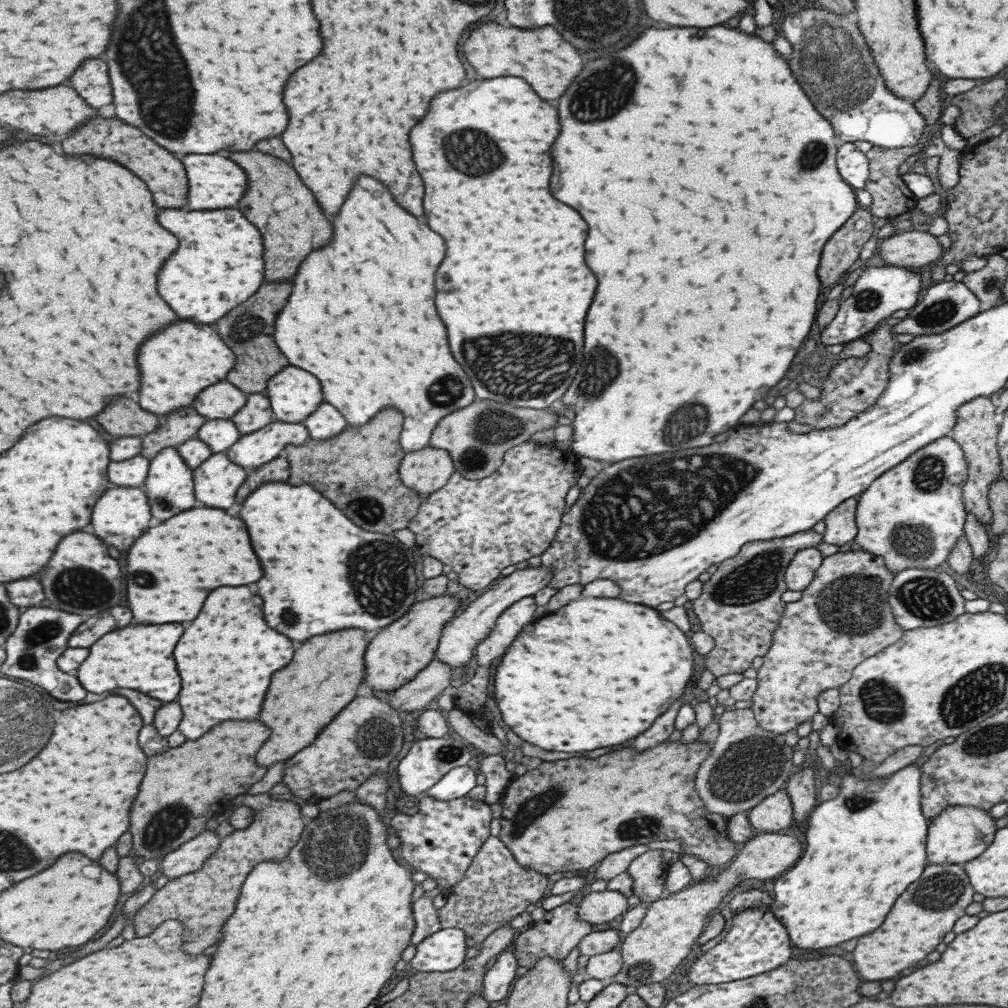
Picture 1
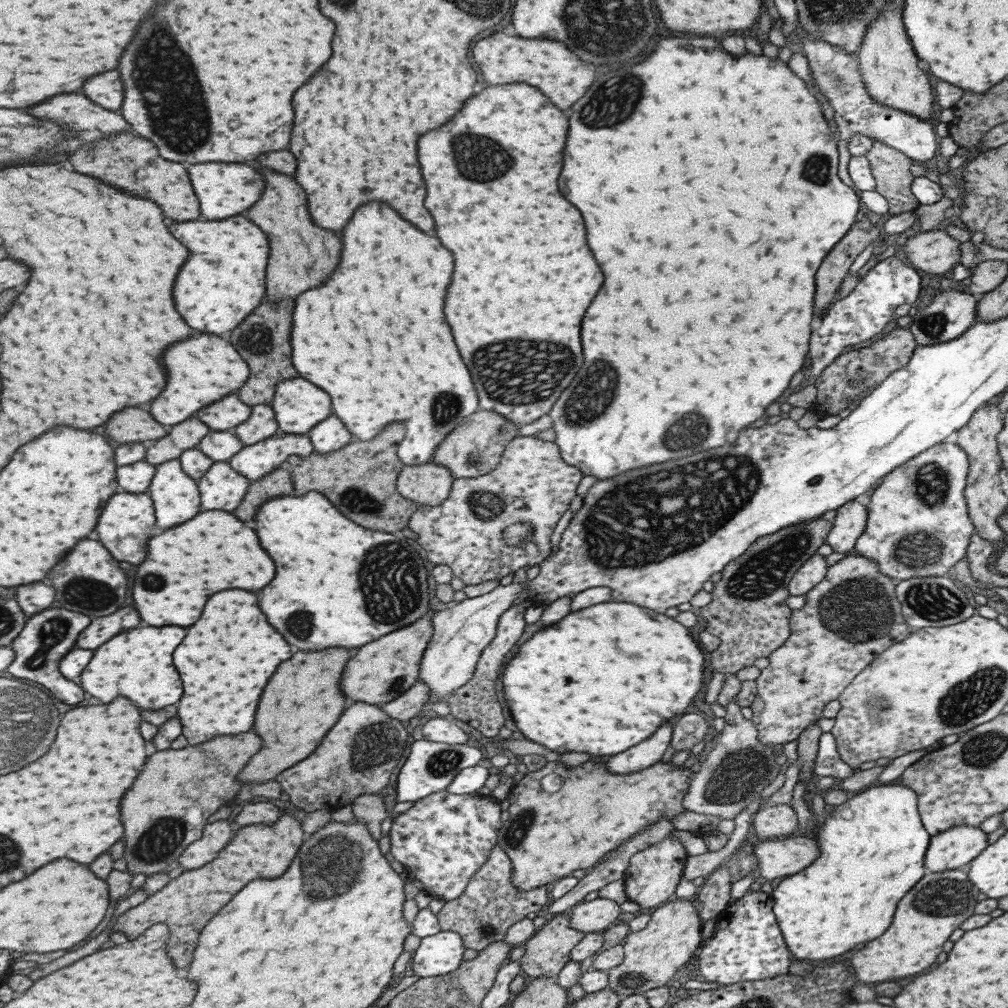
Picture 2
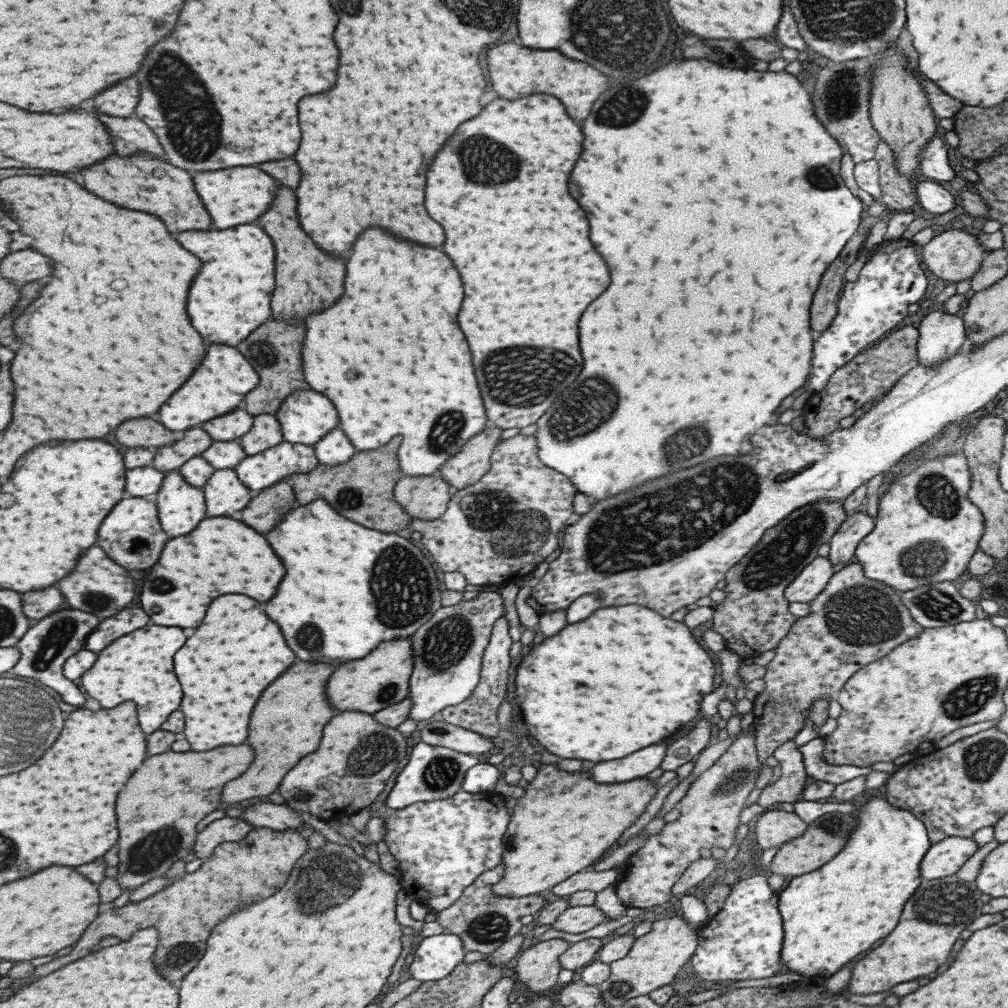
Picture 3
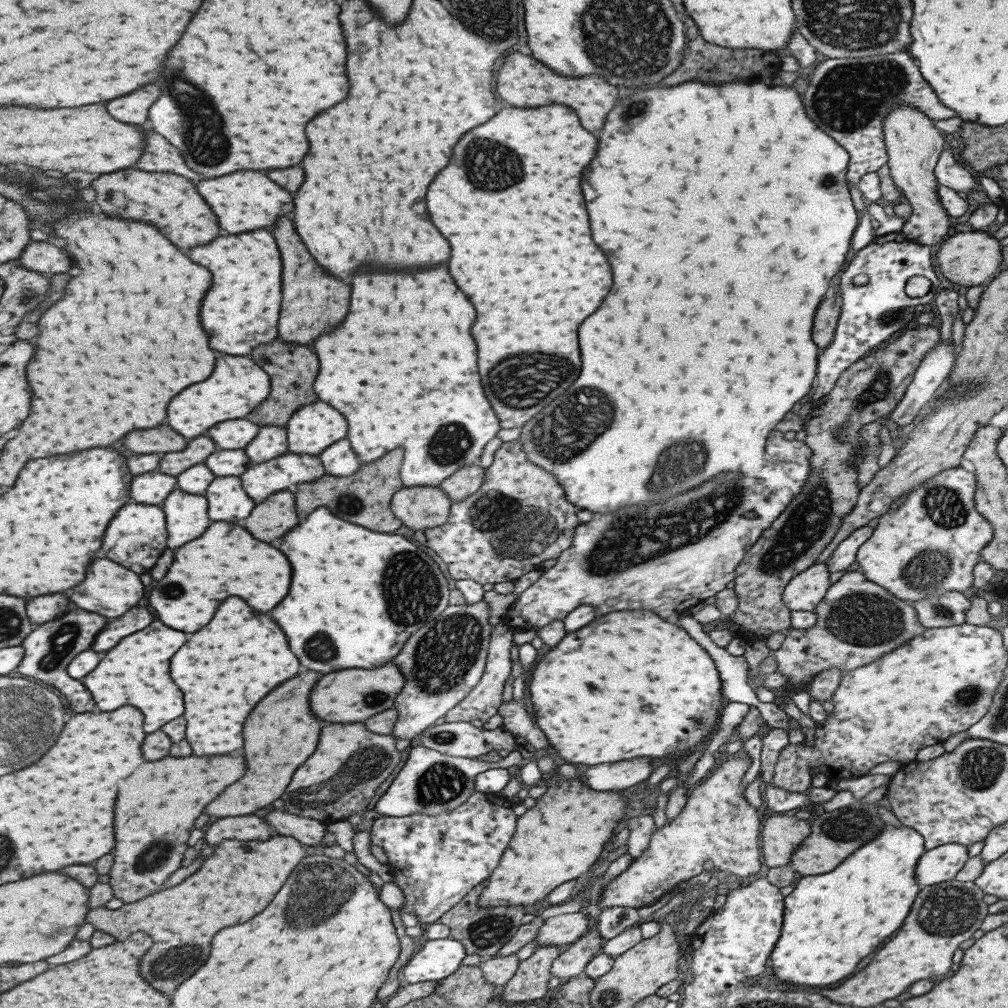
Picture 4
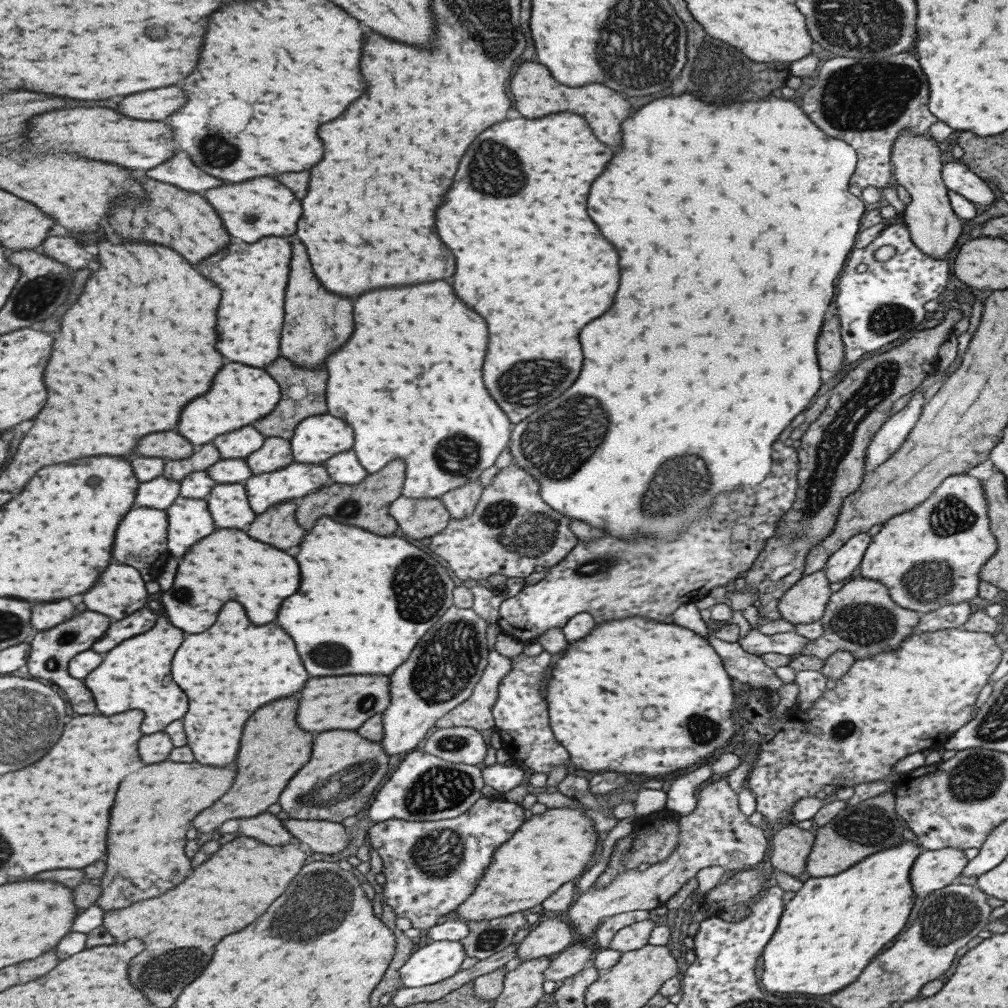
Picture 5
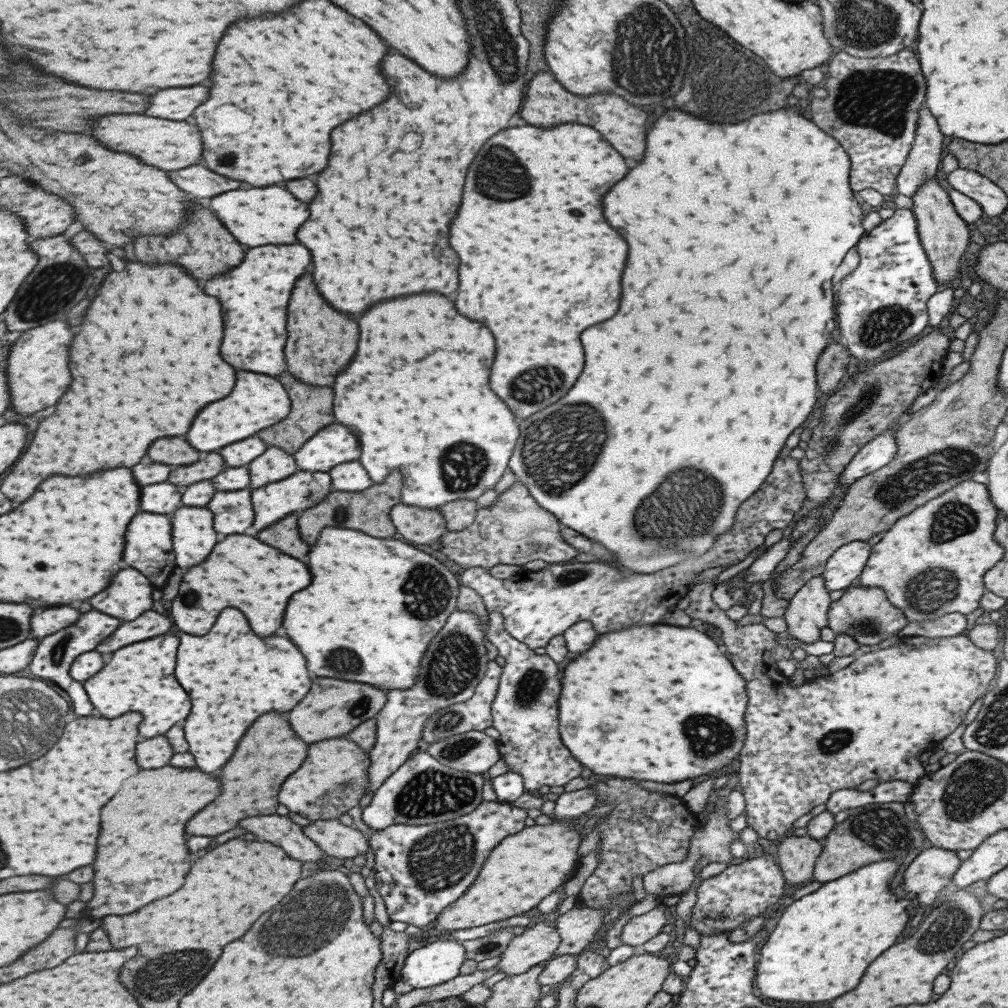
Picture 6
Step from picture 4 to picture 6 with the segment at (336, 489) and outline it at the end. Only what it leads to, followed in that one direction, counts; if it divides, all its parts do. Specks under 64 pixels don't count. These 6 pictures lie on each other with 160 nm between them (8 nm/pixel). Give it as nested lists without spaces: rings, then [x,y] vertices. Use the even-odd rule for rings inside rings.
[[[397,470],[389,472],[389,476],[384,478],[380,483],[372,483],[365,490],[359,492],[329,492],[325,498],[321,499],[317,504],[300,511],[297,517],[297,526],[299,526],[299,536],[305,544],[313,544],[319,530],[325,526],[333,526],[333,528],[353,528],[353,530],[361,530],[369,536],[389,536],[395,534],[392,522],[388,512],[390,508],[400,502],[400,495],[403,493],[403,478]]]

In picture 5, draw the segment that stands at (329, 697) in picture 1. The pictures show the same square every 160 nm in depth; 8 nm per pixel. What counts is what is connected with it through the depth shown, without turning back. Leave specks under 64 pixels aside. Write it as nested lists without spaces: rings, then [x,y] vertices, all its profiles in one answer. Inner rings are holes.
[[[295,692],[295,696],[289,696],[285,700],[273,700],[273,704],[265,704],[257,708],[253,716],[249,716],[243,728],[239,756],[235,758],[237,760],[235,766],[239,772],[233,780],[233,786],[225,792],[225,796],[221,796],[217,802],[213,802],[209,808],[205,808],[195,816],[191,824],[195,830],[203,834],[213,832],[225,820],[257,816],[267,806],[277,802],[279,792],[295,776],[295,772],[309,760],[311,752],[311,734],[297,728],[295,724],[297,700],[299,692]]]

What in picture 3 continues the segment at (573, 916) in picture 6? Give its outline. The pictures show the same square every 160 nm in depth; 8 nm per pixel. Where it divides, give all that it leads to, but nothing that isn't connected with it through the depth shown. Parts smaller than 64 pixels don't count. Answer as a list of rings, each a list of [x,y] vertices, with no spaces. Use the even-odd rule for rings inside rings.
[[[749,733],[735,736],[725,752],[697,776],[678,800],[679,817],[672,823],[664,823],[657,834],[648,836],[644,846],[619,867],[615,892],[625,907],[648,908],[662,905],[672,896],[672,886],[687,865],[700,857],[699,848],[710,849],[715,846],[725,851],[733,844],[739,812],[755,786],[755,778],[761,767],[760,760],[756,757],[754,738]]]

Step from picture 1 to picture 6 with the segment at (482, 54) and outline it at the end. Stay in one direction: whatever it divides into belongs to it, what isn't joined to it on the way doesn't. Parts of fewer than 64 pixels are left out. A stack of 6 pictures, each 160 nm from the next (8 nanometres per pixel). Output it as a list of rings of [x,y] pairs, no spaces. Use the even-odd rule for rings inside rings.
[[[537,71],[528,79],[523,89],[523,98],[518,110],[519,116],[531,126],[549,128],[563,122],[577,122],[595,128],[613,148],[627,158],[639,160],[645,148],[645,130],[649,128],[649,116],[621,100],[619,96],[609,93],[597,93],[580,97],[567,92],[552,76],[550,72]]]

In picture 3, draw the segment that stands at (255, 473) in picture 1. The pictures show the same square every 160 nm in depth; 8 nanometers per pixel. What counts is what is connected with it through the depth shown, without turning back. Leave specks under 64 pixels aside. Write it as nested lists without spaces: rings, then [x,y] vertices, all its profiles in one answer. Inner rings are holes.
[[[281,479],[253,494],[247,506],[239,512],[239,520],[255,532],[267,532],[287,510],[293,508],[294,495],[288,480]]]

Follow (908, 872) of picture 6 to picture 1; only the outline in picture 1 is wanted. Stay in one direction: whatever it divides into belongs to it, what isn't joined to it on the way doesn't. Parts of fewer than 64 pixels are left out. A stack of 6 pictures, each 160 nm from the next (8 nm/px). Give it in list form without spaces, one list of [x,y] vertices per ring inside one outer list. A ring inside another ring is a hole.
[[[952,806],[927,822],[926,862],[960,865],[977,858],[993,840],[996,826],[987,811],[975,807]]]

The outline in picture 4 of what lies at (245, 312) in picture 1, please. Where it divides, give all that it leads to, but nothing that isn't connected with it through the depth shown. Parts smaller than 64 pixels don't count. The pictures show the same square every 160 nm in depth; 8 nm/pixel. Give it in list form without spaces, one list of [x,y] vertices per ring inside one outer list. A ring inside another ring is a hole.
[[[279,338],[273,339],[270,343],[259,344],[248,356],[261,370],[267,373],[270,380],[270,389],[267,398],[252,408],[246,416],[257,426],[278,426],[283,427],[292,412],[301,405],[316,401],[317,395],[314,393],[312,384],[317,374],[319,363],[315,354],[305,348],[305,346],[295,346],[295,344],[284,343]]]

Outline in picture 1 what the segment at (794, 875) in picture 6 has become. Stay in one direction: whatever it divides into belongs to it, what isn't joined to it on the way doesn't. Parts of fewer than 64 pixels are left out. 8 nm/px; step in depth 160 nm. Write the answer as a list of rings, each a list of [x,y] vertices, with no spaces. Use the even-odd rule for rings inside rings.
[[[783,787],[760,800],[746,813],[751,828],[759,833],[787,832],[792,822],[792,806]]]

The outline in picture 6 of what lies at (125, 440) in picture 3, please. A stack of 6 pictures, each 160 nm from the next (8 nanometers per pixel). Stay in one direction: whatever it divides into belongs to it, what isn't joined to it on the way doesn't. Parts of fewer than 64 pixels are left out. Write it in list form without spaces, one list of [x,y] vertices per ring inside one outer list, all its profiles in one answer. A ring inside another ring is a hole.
[[[181,438],[155,440],[147,450],[149,460],[159,462],[159,464],[171,464],[171,466],[191,464],[199,460],[201,455],[197,450],[193,450],[187,442],[183,442]]]

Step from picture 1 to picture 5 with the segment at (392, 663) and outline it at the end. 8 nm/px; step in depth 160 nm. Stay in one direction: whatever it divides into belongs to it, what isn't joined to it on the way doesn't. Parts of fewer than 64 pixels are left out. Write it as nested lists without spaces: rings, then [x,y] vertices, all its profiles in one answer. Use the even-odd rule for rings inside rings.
[[[325,676],[307,680],[299,708],[295,714],[295,722],[299,728],[309,732],[323,732],[323,730],[355,731],[371,718],[372,715],[383,713],[387,709],[389,694],[389,678],[385,676]]]

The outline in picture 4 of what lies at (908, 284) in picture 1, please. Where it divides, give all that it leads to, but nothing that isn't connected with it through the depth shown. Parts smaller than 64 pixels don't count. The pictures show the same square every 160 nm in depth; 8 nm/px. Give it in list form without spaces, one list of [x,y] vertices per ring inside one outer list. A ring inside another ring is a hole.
[[[891,232],[875,237],[865,247],[854,253],[849,259],[849,268],[841,274],[839,292],[841,292],[841,307],[834,328],[833,340],[829,348],[821,350],[817,356],[817,372],[813,380],[813,390],[807,396],[812,403],[825,396],[836,383],[837,378],[850,364],[864,357],[872,348],[883,344],[893,332],[903,328],[917,313],[914,307],[925,305],[936,296],[939,280],[933,271],[933,260],[929,246],[913,243],[903,237],[900,232]],[[857,274],[865,274],[867,282],[855,286],[851,278]],[[911,276],[923,276],[931,282],[931,290],[921,298],[909,298],[905,294],[905,282]]]

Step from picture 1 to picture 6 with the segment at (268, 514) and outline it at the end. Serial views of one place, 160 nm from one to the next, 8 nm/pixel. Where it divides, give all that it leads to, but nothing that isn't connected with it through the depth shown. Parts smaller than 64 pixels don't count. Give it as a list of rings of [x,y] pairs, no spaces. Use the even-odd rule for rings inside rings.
[[[323,528],[319,532],[319,538],[309,548],[307,568],[311,572],[311,584],[289,598],[281,622],[287,638],[305,656],[307,670],[313,676],[365,682],[385,692],[413,686],[429,640],[456,609],[460,585],[457,574],[409,544],[379,540],[345,528]]]

